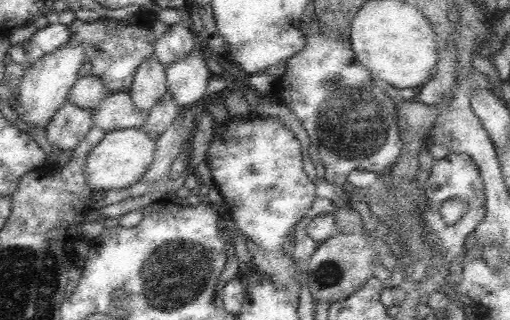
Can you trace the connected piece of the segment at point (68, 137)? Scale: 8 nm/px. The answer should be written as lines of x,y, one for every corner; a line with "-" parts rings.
69,100
52,116
45,132
50,145
60,150
74,150
94,127
90,110
74,106

